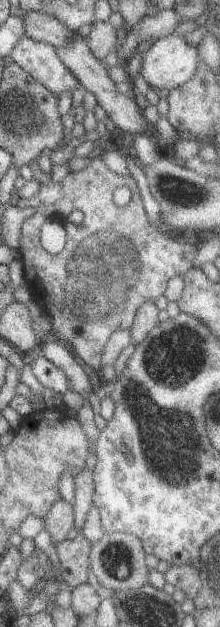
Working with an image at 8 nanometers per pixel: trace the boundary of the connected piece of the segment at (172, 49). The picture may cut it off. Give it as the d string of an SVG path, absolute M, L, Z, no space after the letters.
M171 33L168 36L152 39L150 46L141 54L138 73L150 88L158 89L162 94L187 81L193 75L199 61L196 47L187 45L183 36Z

